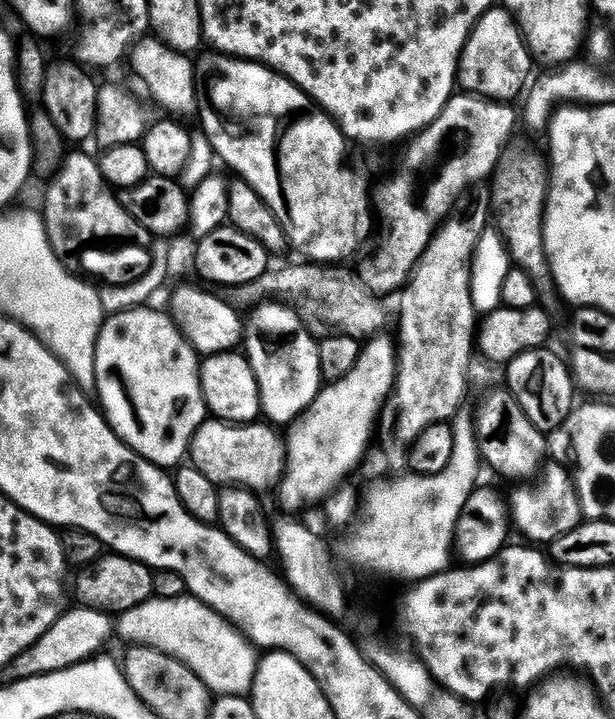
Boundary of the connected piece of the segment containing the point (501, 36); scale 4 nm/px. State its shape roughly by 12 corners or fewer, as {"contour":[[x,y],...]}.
{"contour":[[493,6],[462,50],[458,84],[486,101],[529,87],[516,17]]}

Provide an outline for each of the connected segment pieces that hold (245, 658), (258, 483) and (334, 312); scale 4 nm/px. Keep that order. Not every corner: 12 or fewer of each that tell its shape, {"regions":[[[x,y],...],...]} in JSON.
{"regions":[[[191,594],[123,613],[118,636],[217,697],[252,691],[251,640]],[[209,418],[191,467],[256,494],[284,477],[285,441],[264,422]],[[300,262],[258,281],[316,338],[385,331],[381,297]]]}

